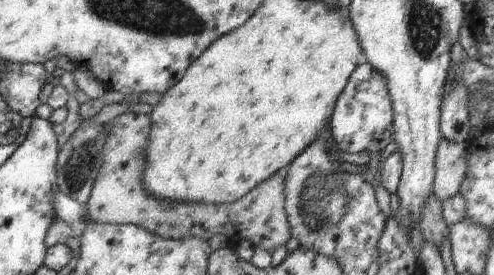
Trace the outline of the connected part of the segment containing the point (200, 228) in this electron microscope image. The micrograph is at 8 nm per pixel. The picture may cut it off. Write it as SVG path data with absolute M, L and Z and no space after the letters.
M131 111L118 115L104 126L106 139L102 148L102 161L86 202L89 218L94 223L109 223L114 225L133 225L148 230L164 239L182 239L195 237L208 241L215 234L223 234L230 240L247 239L255 248L273 252L277 247L287 244L292 237L288 218L284 209L286 194L284 193L284 178L277 172L268 176L259 185L254 186L245 196L232 203L186 203L168 201L154 197L144 185L142 175L146 164L146 146L150 138L152 122L148 115L136 114Z

